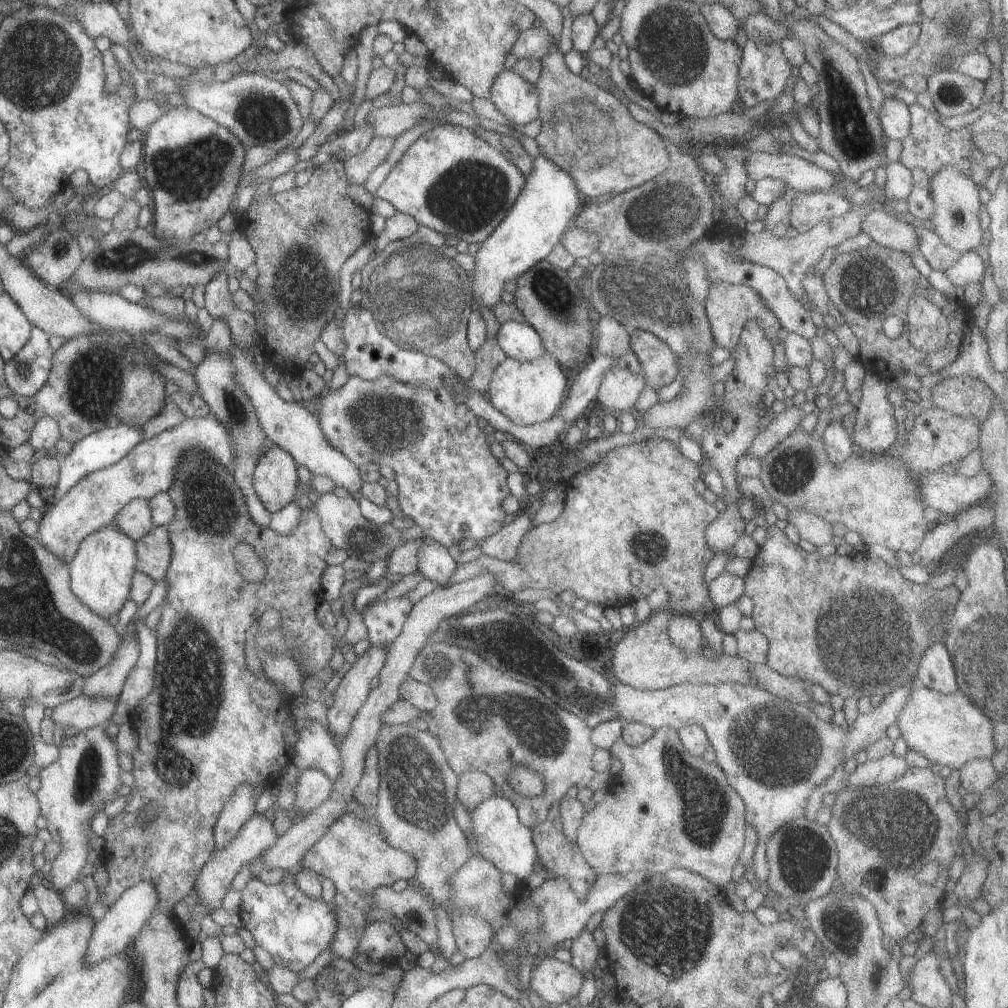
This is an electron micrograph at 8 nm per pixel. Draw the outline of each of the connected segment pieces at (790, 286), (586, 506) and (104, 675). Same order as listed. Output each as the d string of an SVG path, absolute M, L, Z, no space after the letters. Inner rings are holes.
M851 205L851 209L842 216L822 219L812 228L809 228L809 231L798 233L793 238L777 237L765 229L755 234L743 232L742 239L744 238L744 243L735 253L736 257L755 265L762 265L775 270L783 278L789 293L800 302L800 298L804 293L802 281L805 274L821 259L821 256L829 248L833 249L837 244L856 236L859 233L859 226L864 214L869 210L873 210L873 207Z
M663 434L651 436L647 442L639 441L633 444L612 448L609 452L601 456L598 461L592 462L591 465L577 471L566 480L564 504L559 516L557 516L555 520L547 522L547 524L543 523L539 524L539 526L531 526L531 528L523 534L523 538L521 538L518 548L515 550L515 558L513 558L513 561L505 562L482 555L479 556L479 558L475 558L475 560L471 560L471 562L456 564L455 570L451 572L451 578L449 578L449 580L451 580L451 583L463 582L468 578L473 578L473 576L481 574L483 570L483 572L489 572L491 576L495 576L495 582L499 583L505 593L507 592L508 594L516 593L525 588L532 588L535 590L547 588L550 590L552 596L557 596L560 592L563 592L563 590L571 590L576 598L583 598L587 602L592 602L594 605L600 605L602 608L614 607L615 605L627 605L637 599L646 597L654 588L657 588L657 586L663 586L668 594L665 609L668 609L671 614L689 615L696 620L707 615L710 616L715 606L712 604L709 596L707 596L708 584L705 584L705 580L703 580L703 572L707 563L710 562L711 558L714 556L714 553L707 548L703 536L705 536L706 526L717 518L718 511L714 505L705 503L701 495L698 495L694 491L694 482L699 478L701 478L701 476L698 464L691 462L691 460L687 460L687 458L685 458Z
M125 634L113 654L113 658L92 675L84 678L81 693L85 696L97 696L105 700L115 700L121 692L124 678L138 656L136 636Z

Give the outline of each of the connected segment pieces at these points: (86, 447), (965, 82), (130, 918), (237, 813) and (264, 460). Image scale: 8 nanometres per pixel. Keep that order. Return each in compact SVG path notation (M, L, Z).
M116 424L115 426L92 432L75 442L71 446L71 451L60 459L58 481L55 483L51 502L57 502L83 476L95 472L98 468L105 468L106 466L111 466L114 462L119 462L133 446L141 441L141 438L141 427L131 426L131 424Z
M940 69L927 77L926 91L933 103L934 112L939 117L965 116L978 107L986 106L986 100L983 97L984 83L948 69Z
M138 882L135 883L135 886L130 886L127 890L124 890L123 894L120 894L119 898L116 898L111 906L108 906L103 918L94 922L89 940L87 940L85 956L83 956L85 964L89 964L89 966L97 964L103 958L113 956L113 954L121 952L127 945L131 944L135 934L141 930L141 926L151 916L155 902L157 902L157 896L155 896L151 882Z
M239 784L221 809L212 828L214 851L229 846L243 824L255 813L253 788L249 784Z
M270 445L255 463L251 488L270 513L281 510L293 501L297 492L295 461L278 446Z

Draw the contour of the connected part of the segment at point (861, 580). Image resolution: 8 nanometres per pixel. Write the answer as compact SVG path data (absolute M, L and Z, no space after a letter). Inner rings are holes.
M775 525L766 528L765 542L759 547L755 557L752 558L752 564L749 572L742 578L744 583L743 594L753 601L753 611L750 618L753 619L754 630L757 630L768 641L768 650L766 651L765 664L774 672L785 677L795 677L801 681L808 681L810 684L818 684L828 695L841 694L843 699L851 698L855 694L855 699L859 699L859 694L869 694L869 696L883 696L894 690L897 686L903 685L907 681L915 681L915 666L917 658L936 641L944 642L943 626L947 622L947 617L952 612L955 602L957 602L959 591L955 586L947 586L941 590L931 590L925 583L911 583L905 580L898 572L899 567L891 567L879 557L871 556L867 552L855 552L853 556L822 556L817 551L805 552L797 545L793 545L787 540L785 531L776 528ZM929 603L939 603L944 610L943 620L928 621L923 623L920 620L920 614Z

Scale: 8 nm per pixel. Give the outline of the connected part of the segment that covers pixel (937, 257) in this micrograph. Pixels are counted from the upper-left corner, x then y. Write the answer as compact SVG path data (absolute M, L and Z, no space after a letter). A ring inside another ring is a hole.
M919 222L914 223L914 236L916 237L916 252L928 263L931 270L941 272L959 259L958 251L953 251L950 247L943 245L932 231Z

